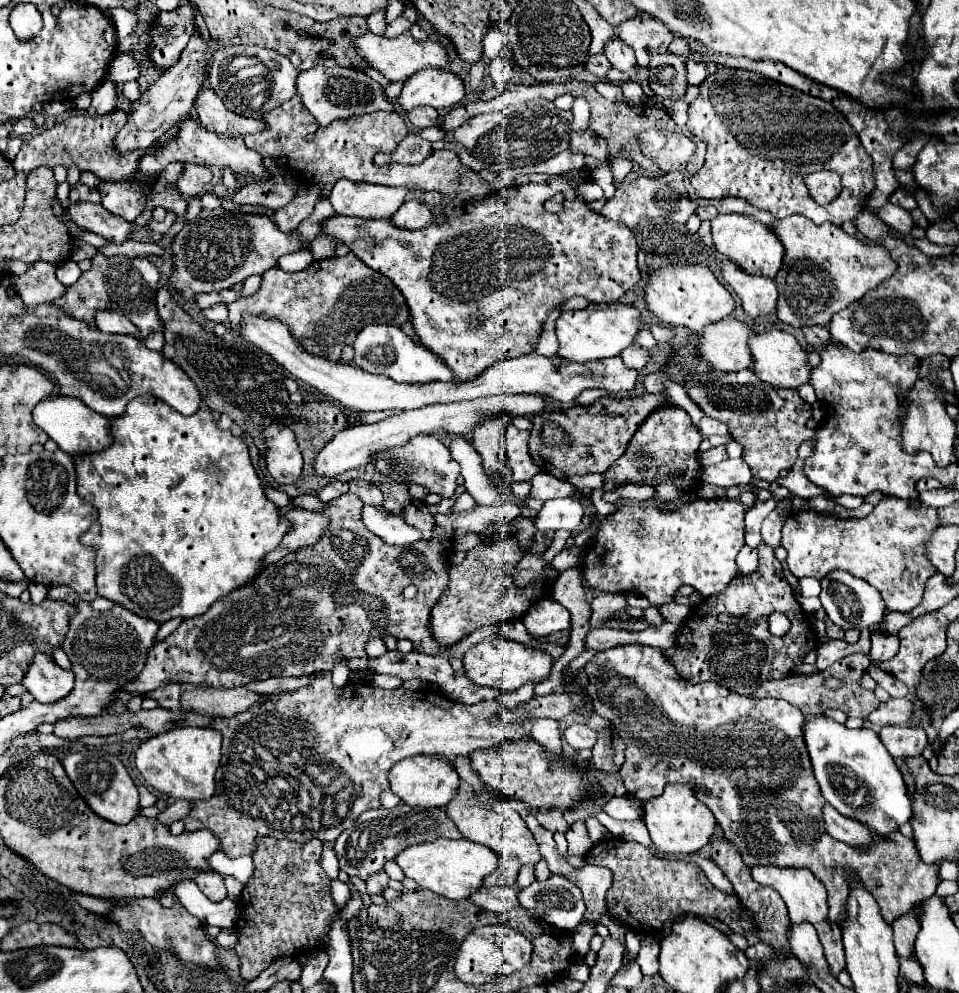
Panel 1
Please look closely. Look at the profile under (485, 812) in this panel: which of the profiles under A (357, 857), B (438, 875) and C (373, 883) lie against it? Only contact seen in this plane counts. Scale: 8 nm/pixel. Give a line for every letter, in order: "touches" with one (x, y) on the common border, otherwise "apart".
A: touches (454, 822)
B: touches (482, 844)
C: apart

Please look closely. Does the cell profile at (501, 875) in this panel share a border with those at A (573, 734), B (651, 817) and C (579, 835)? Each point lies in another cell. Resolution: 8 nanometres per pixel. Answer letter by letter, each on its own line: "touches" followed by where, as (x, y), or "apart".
A: apart
B: apart
C: apart

